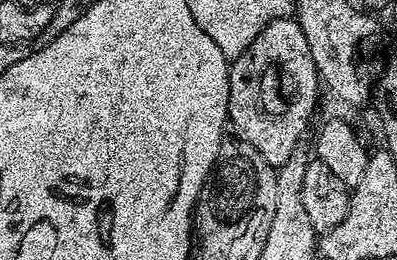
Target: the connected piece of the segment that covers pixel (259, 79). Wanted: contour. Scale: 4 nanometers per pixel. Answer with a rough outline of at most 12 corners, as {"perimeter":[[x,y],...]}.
{"perimeter":[[295,18],[228,70],[228,118],[271,168],[297,155],[322,81]]}

